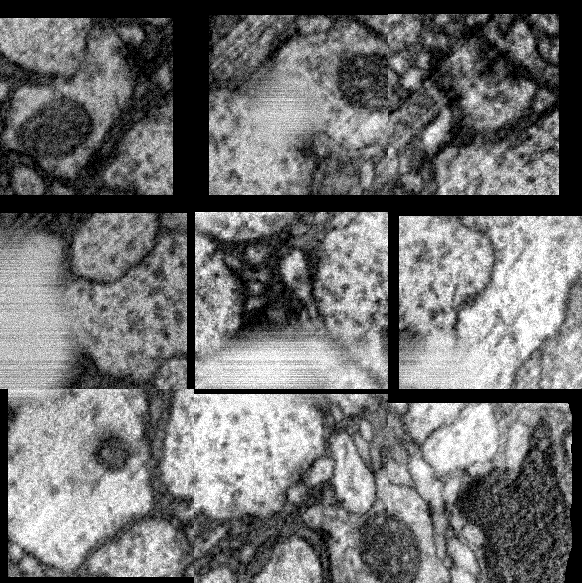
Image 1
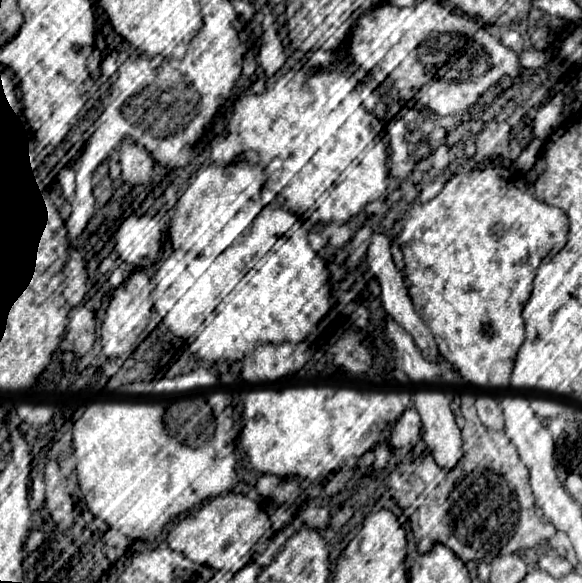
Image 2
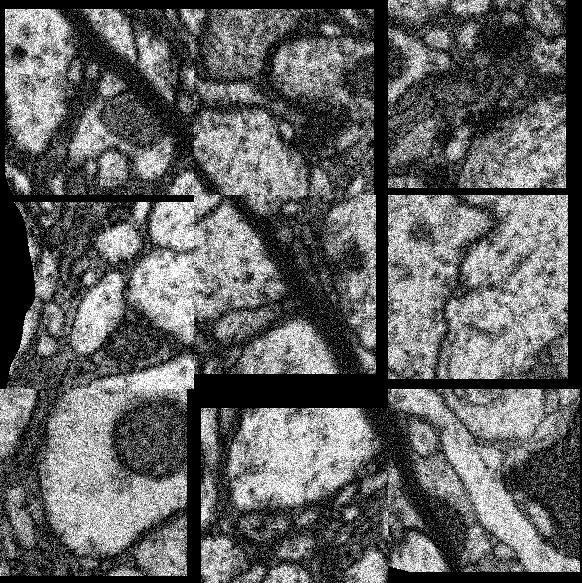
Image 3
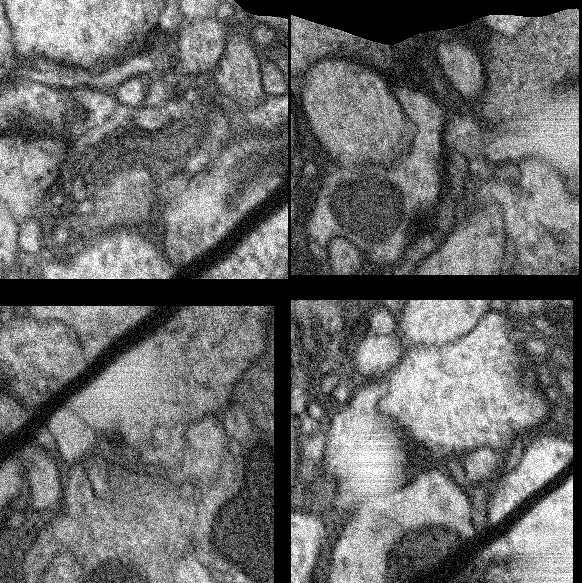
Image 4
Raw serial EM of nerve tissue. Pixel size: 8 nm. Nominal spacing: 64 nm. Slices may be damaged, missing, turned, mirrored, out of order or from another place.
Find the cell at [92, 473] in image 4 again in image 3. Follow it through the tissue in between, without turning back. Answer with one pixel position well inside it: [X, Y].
[424, 438]

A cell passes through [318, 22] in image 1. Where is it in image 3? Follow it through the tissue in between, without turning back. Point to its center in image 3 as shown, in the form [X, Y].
[329, 29]

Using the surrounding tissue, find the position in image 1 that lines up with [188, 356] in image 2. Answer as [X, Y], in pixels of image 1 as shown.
[94, 372]

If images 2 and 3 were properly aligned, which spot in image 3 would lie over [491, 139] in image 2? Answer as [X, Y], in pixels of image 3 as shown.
[411, 143]

